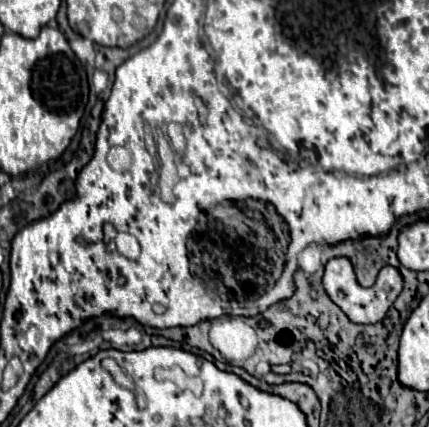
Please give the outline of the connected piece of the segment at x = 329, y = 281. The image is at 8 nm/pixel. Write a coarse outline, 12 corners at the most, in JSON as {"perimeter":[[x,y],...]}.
{"perimeter":[[332,258],[328,296],[356,324],[380,322],[402,292],[402,274],[384,266],[370,288],[352,264]]}

